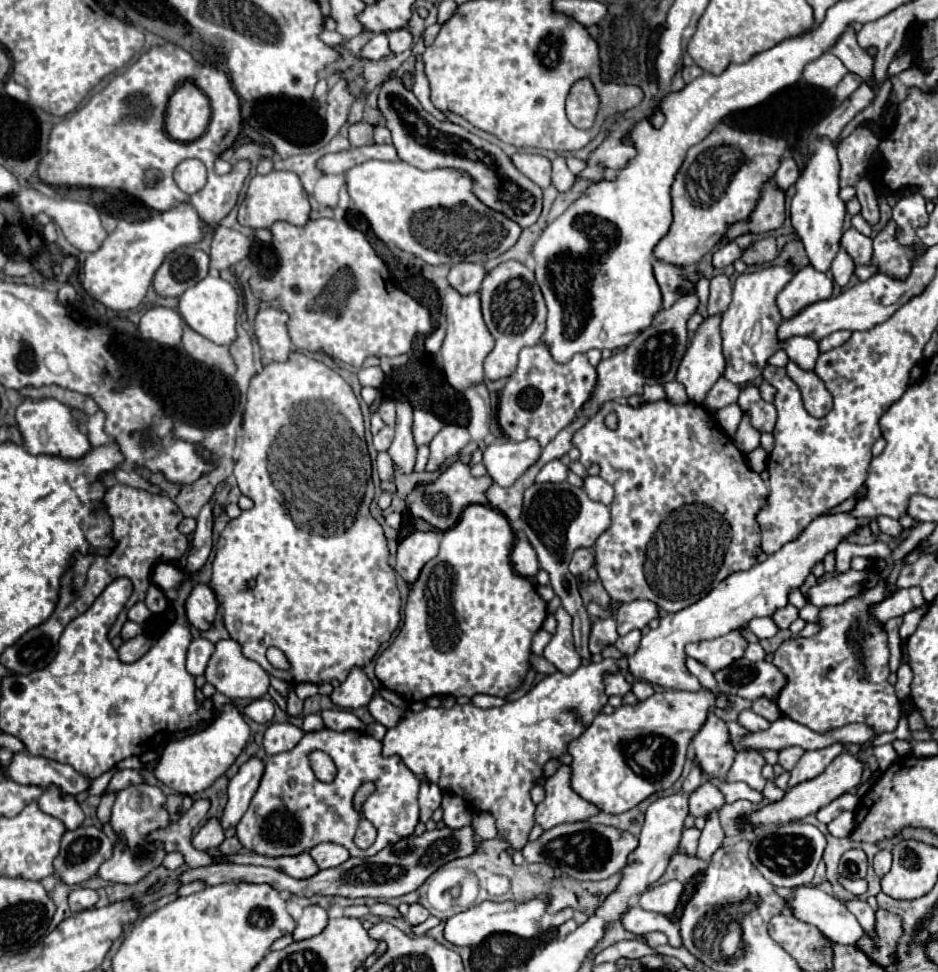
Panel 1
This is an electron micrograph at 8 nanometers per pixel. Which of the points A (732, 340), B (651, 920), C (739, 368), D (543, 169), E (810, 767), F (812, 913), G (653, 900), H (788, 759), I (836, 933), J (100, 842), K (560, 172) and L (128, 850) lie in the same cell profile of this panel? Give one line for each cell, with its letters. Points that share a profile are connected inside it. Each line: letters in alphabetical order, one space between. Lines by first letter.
A C
B
D
E
F I
G
H
J
K
L

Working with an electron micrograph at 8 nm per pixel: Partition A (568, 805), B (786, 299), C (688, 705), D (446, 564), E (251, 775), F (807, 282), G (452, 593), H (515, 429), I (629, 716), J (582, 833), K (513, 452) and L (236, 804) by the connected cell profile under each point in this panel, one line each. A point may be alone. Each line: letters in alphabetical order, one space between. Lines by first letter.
A
B F
C I
D G
E L
H
J
K

